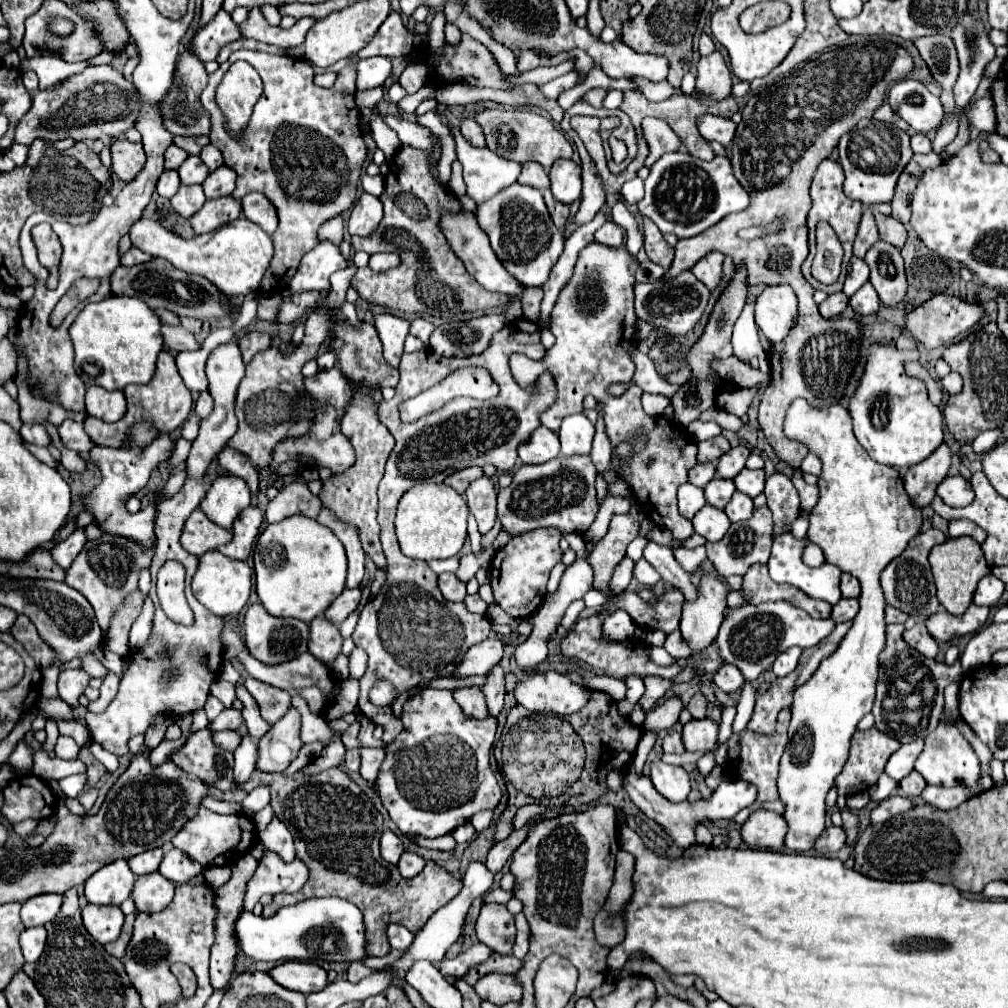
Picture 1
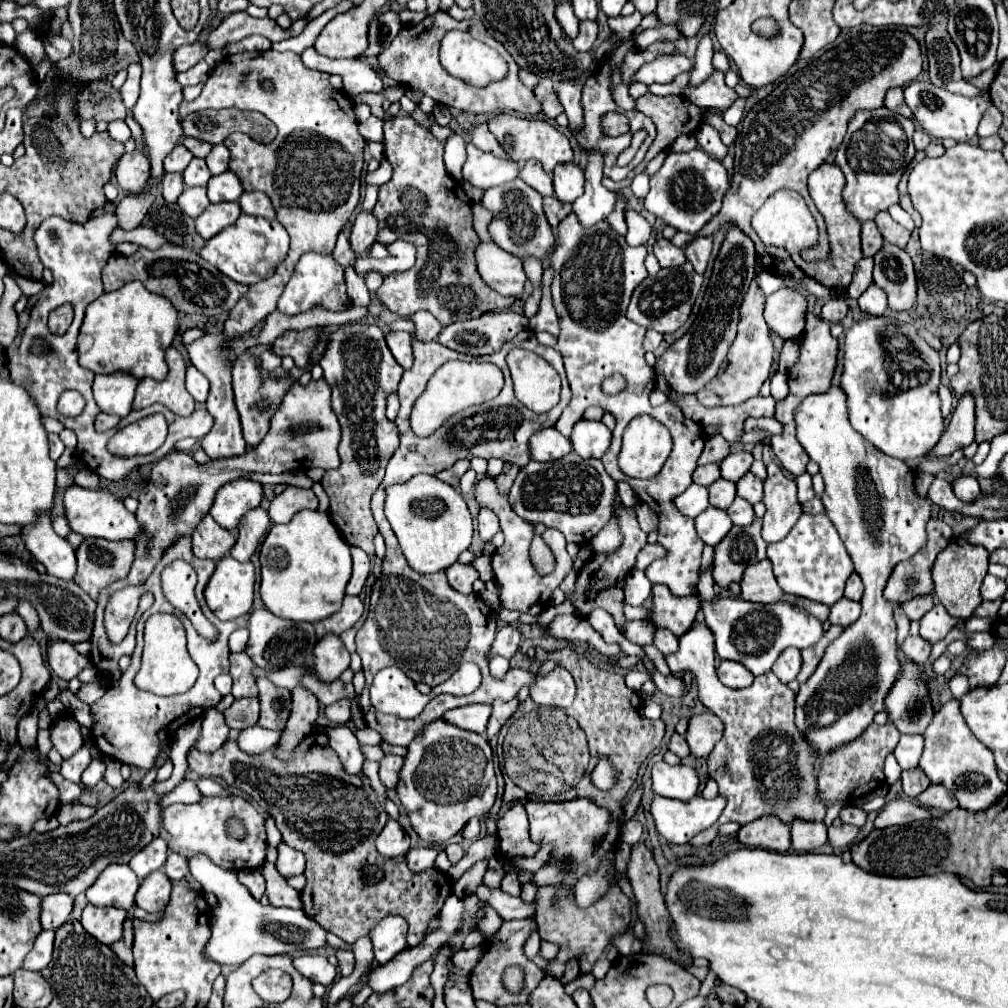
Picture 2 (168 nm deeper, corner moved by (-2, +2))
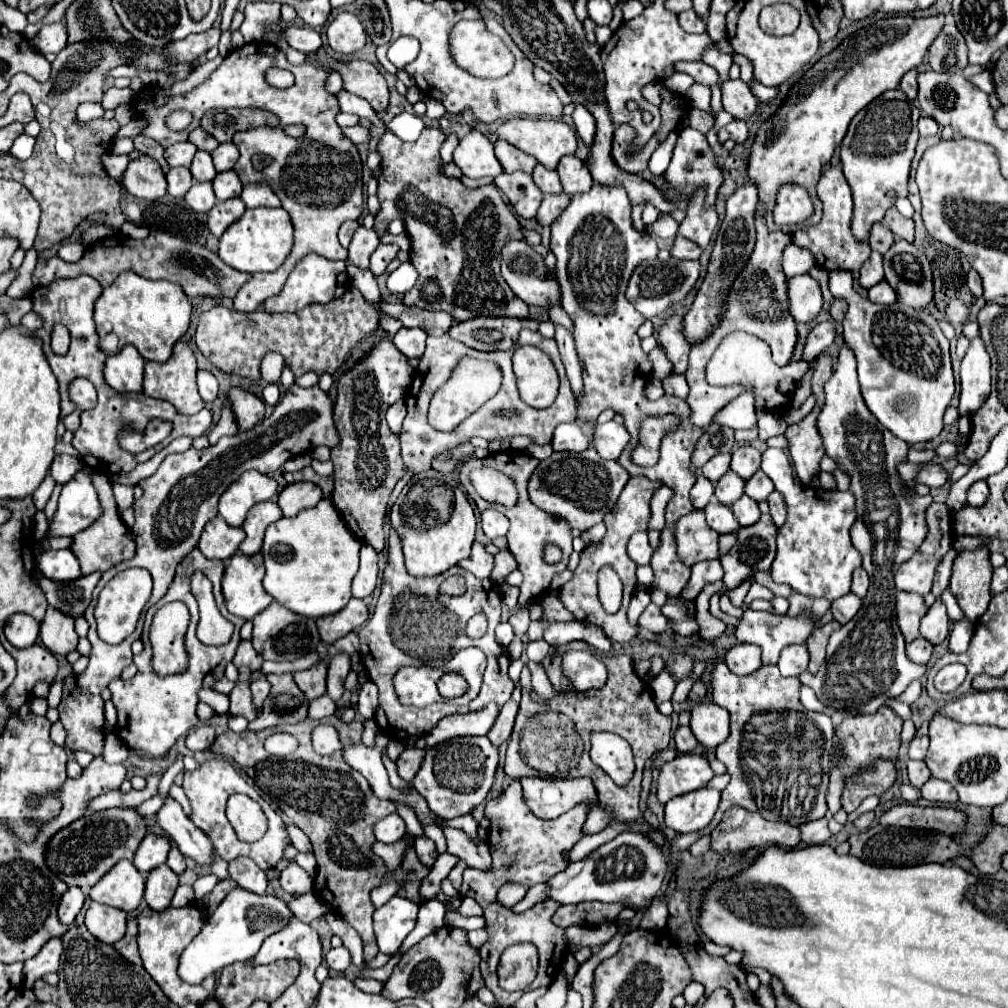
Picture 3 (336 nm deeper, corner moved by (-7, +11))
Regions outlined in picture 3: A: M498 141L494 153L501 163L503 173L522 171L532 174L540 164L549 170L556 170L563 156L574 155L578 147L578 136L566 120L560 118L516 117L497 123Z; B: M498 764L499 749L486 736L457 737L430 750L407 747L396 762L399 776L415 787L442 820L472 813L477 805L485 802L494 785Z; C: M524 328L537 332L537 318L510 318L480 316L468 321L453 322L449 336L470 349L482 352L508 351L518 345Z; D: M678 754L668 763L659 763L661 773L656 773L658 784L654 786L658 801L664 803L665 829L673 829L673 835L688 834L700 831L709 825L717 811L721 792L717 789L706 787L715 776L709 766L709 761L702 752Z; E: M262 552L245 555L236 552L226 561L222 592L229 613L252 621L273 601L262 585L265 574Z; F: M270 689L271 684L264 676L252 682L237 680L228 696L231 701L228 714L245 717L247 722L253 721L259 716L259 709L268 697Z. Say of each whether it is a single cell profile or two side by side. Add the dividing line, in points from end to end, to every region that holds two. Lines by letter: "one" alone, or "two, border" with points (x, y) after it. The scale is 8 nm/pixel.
A: two, border (499, 140), (505, 140), (527, 152), (538, 163)
B: two, border (426, 750), (423, 761), (412, 783)
C: one
D: two, border (705, 786), (685, 794), (679, 794), (665, 804)
E: one
F: two, border (250, 682), (249, 689), (252, 701), (259, 708)

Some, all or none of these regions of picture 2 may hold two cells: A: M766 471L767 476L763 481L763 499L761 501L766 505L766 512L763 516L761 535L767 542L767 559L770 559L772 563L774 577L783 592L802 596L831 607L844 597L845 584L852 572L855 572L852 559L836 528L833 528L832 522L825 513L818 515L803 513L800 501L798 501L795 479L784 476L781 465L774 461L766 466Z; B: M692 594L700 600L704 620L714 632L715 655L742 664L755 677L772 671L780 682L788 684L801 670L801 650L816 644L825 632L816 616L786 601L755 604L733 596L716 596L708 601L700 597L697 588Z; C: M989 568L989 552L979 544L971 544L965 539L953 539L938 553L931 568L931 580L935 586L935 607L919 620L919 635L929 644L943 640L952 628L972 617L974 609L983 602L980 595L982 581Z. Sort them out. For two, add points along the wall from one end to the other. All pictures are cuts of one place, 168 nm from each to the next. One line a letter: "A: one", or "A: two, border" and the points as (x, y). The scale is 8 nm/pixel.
A: two, border (802, 512), (780, 541), (767, 544)
B: two, border (800, 651), (793, 646), (787, 647), (775, 660), (771, 670)
C: two, border (936, 602), (953, 616), (963, 621)

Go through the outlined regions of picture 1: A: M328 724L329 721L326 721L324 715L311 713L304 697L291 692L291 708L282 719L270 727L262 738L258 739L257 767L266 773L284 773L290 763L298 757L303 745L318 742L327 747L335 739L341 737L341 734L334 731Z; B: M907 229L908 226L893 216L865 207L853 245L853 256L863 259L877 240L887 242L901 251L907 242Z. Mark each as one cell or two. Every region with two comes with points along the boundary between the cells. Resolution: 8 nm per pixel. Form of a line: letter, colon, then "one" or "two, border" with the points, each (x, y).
A: two, border (291, 707), (293, 706), (299, 711), (301, 719), (300, 739), (303, 744)
B: two, border (874, 211), (874, 220), (879, 239)

